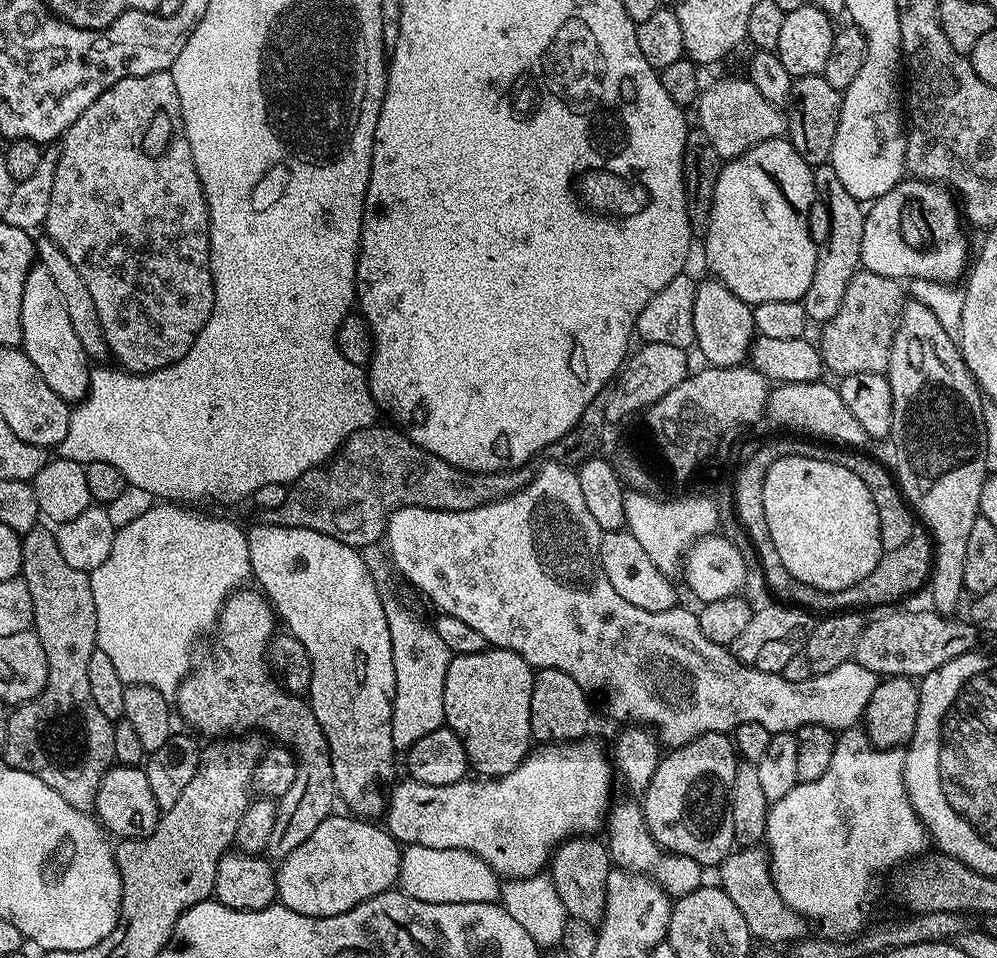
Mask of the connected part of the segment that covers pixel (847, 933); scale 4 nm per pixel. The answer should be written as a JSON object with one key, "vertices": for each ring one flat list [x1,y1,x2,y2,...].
{"vertices":[[860,726,845,728,837,735,834,758,830,758,830,767,826,769,826,774,822,774,822,778,814,778,814,782,805,784,798,782,794,786,794,790,790,790,790,794,786,794,786,798,771,801,766,818,764,840,770,861,770,879,773,886,776,887,777,897,782,902,786,902,786,906,790,906,798,914,802,914,805,920,814,922,814,924,816,920,817,926,820,927,819,935,829,940,847,940,860,935,865,928,869,927,870,921,873,919,873,917,871,918,872,911,876,908,876,899,880,896,879,876,883,872,890,871,889,873,891,873,893,869,905,862,912,862,923,857,930,848,928,830,918,818,904,785,904,752,900,748,876,748,868,740,863,727]]}

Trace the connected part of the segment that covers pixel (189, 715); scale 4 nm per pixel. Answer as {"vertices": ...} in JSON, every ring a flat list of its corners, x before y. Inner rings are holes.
{"vertices":[[252,586,237,588,216,618,212,656,201,664,199,661,180,684,174,708,179,719,181,716,193,728,189,729,201,737,223,738,259,730,292,749,296,758,292,790,276,800,276,821,266,849,269,857,283,858,300,846,327,816,333,815,332,807,338,804,338,797,326,734,322,734,311,704,287,692,268,667,268,644,277,628,278,617,268,597]]}

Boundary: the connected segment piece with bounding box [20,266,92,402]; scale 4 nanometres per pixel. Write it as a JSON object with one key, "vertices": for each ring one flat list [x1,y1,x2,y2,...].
{"vertices":[[33,266,26,274,26,286,22,286,22,338,20,344,25,354,38,366,38,374,46,378,46,386,58,394,58,398,69,402,79,402,88,395,88,385,92,383,90,361,74,334,74,326,66,314,62,294,50,278,45,268]]}

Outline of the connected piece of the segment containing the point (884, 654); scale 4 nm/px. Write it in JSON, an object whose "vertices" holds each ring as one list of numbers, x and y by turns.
{"vertices":[[935,610,928,612,892,612,889,616,869,619,856,640,854,659,877,677,907,676,923,678,946,662,977,647,978,629,967,619,956,620]]}

